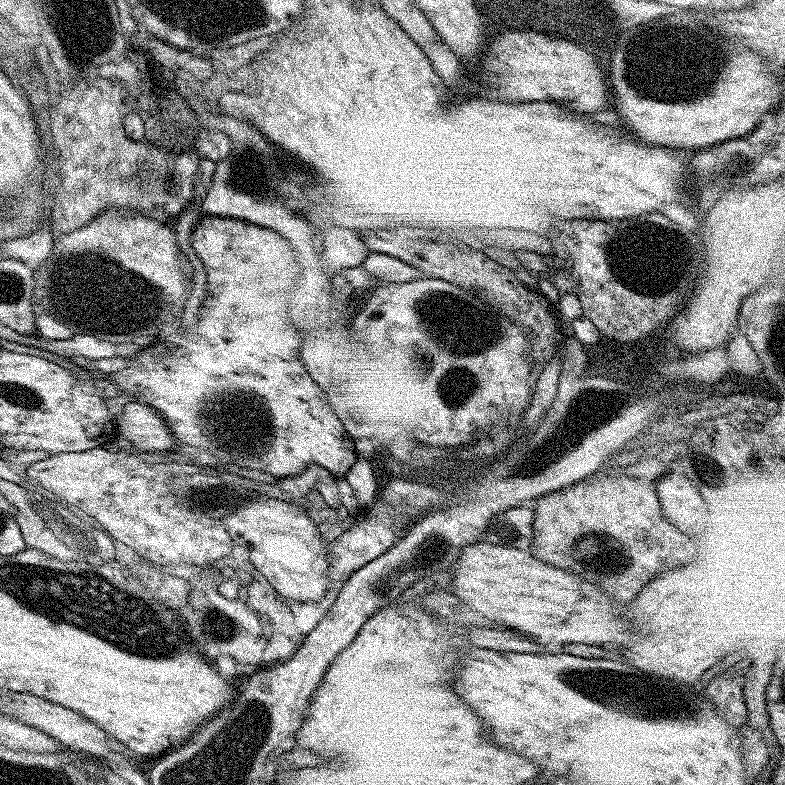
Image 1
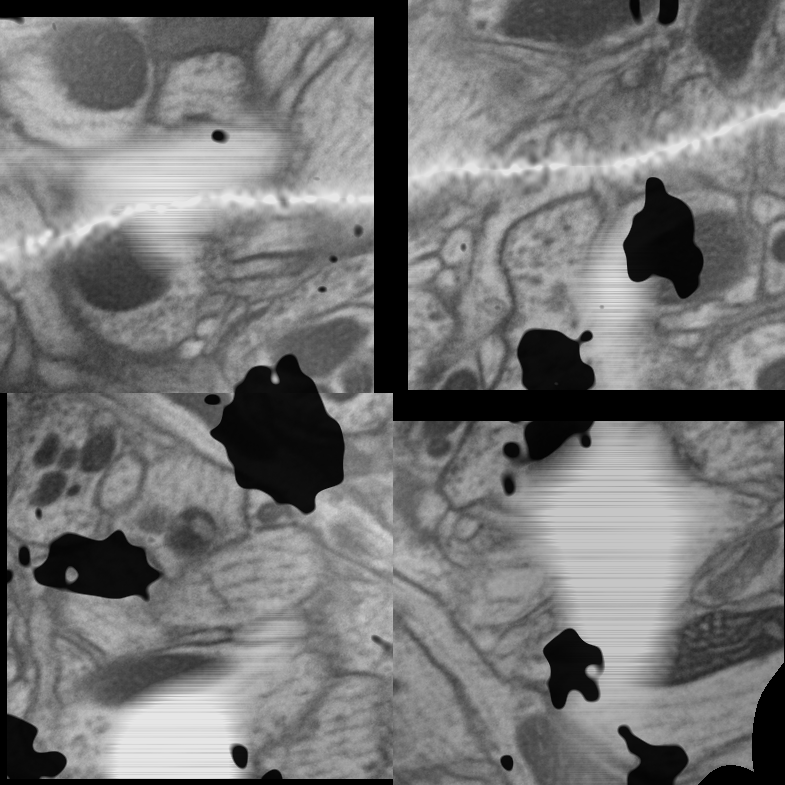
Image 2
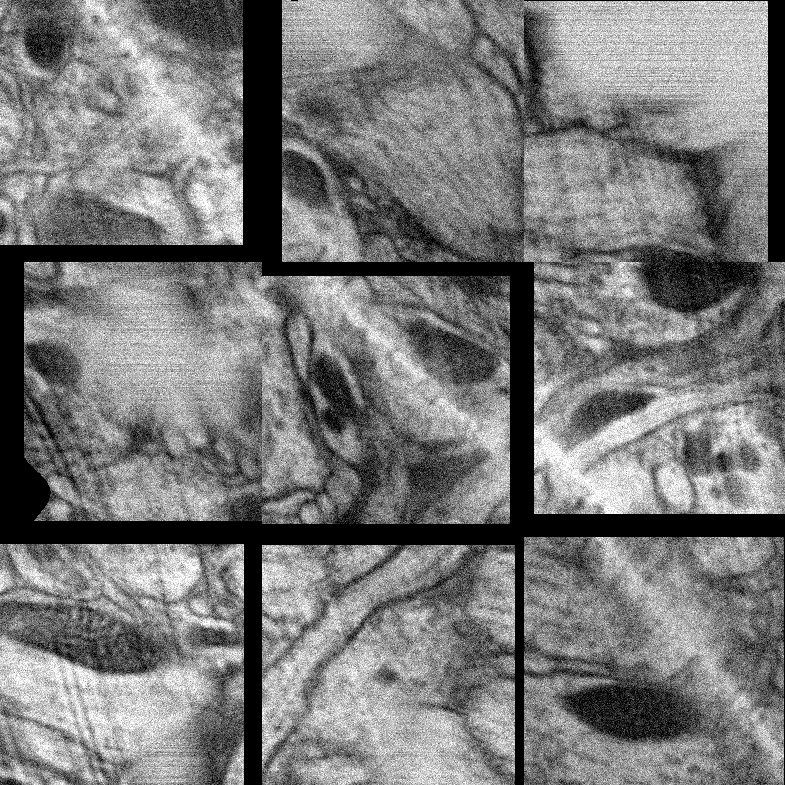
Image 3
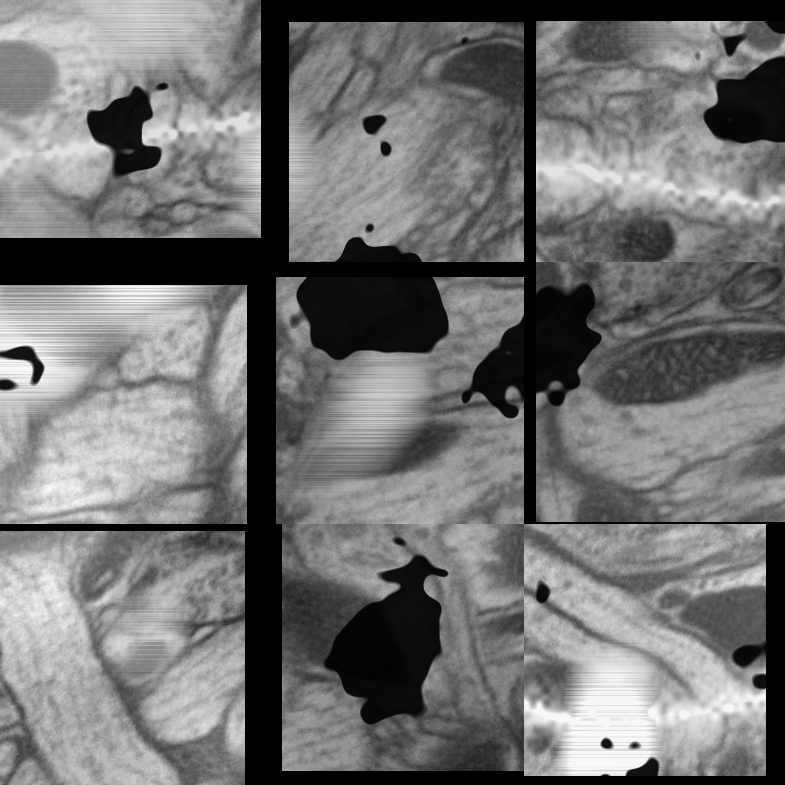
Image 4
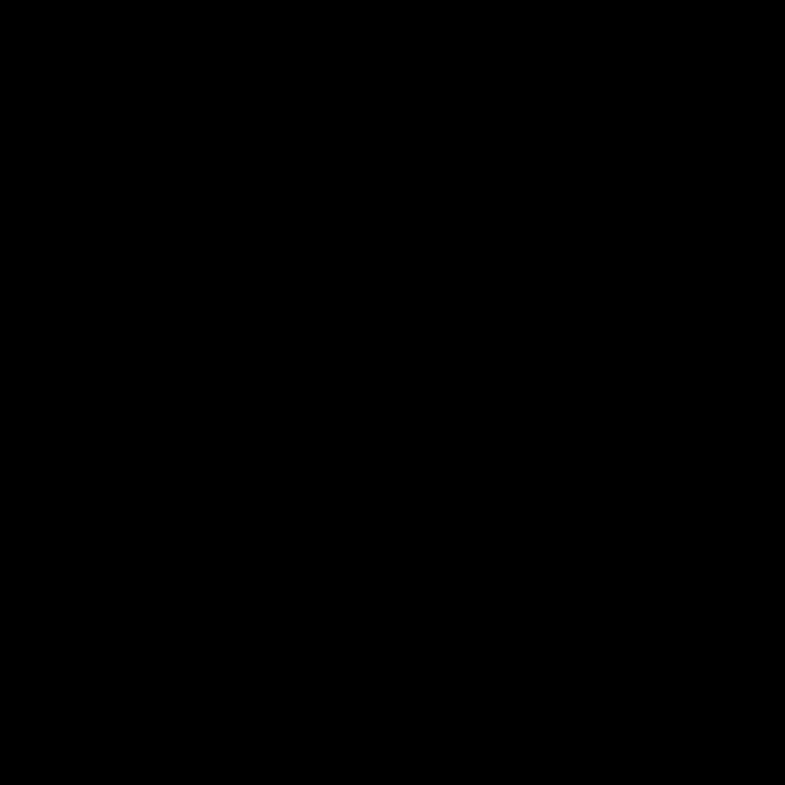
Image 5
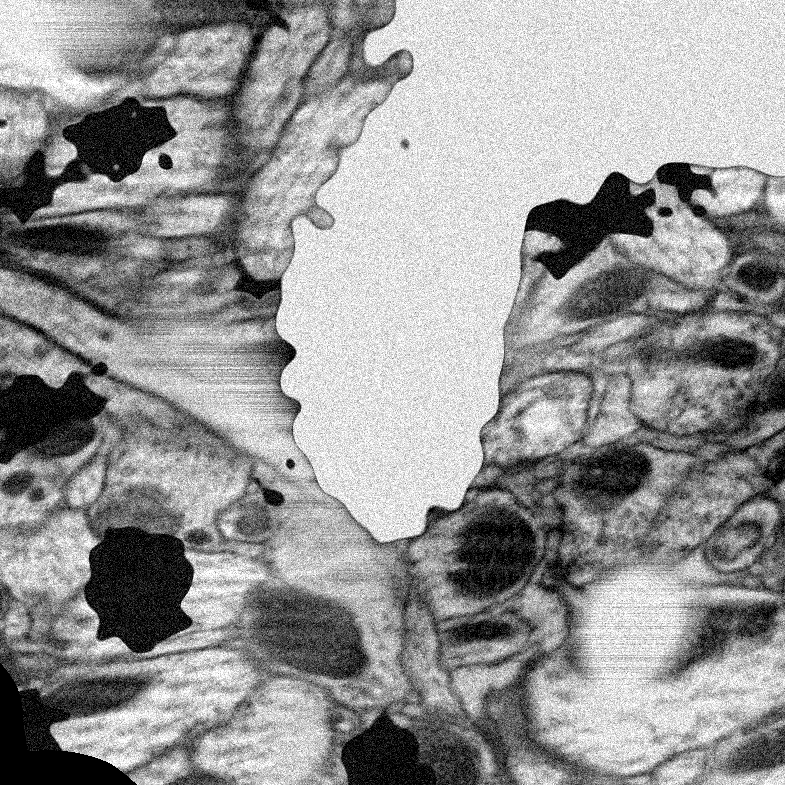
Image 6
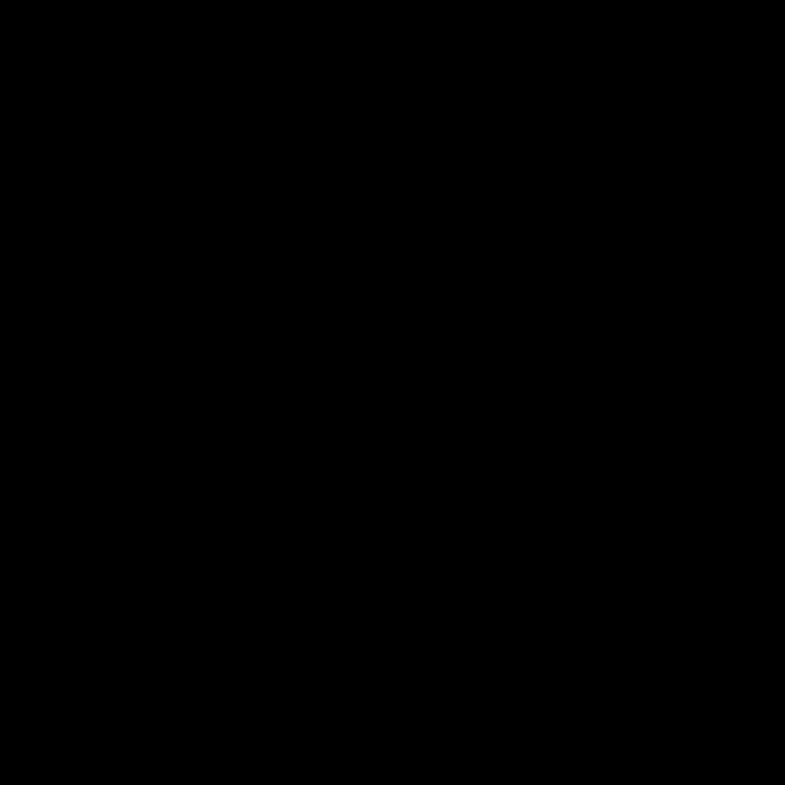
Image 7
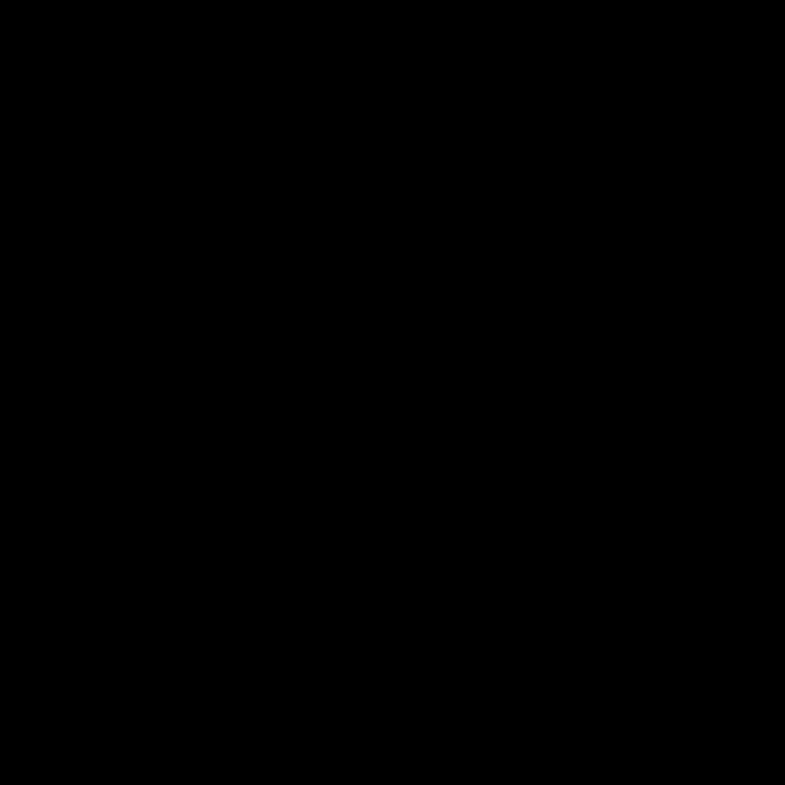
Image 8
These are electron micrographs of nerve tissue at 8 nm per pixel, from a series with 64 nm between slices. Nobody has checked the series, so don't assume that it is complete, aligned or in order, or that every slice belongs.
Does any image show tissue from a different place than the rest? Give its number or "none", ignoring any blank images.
none

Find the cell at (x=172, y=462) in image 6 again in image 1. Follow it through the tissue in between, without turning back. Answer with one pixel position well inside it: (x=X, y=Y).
(x=617, y=513)

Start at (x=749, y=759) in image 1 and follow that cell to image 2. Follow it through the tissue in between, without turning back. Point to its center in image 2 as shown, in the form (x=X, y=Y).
(x=43, y=724)

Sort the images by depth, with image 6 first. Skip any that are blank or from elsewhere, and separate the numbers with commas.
6, 4, 3, 2, 1

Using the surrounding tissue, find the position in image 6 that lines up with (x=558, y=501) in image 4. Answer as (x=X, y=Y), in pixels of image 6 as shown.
(x=538, y=777)

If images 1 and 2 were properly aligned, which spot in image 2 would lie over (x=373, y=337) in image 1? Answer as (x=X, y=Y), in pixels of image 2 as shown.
(x=439, y=337)

